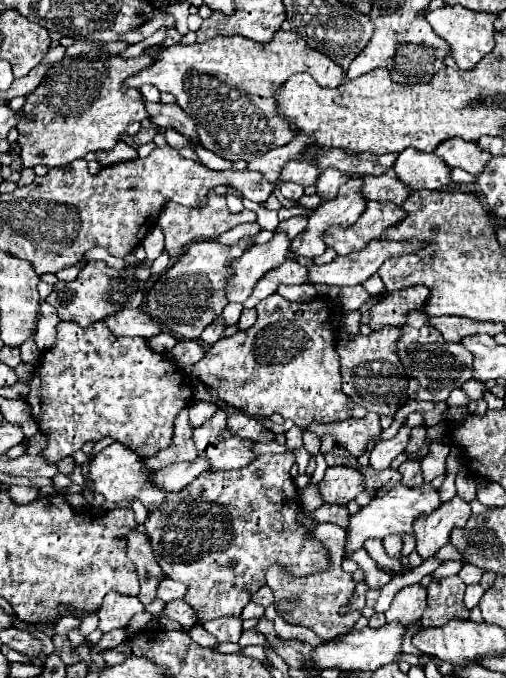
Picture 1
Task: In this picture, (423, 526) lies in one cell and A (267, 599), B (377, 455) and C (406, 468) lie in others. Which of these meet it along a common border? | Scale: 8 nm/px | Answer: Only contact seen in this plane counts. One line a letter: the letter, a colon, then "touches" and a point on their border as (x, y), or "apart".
A: apart
B: apart
C: apart

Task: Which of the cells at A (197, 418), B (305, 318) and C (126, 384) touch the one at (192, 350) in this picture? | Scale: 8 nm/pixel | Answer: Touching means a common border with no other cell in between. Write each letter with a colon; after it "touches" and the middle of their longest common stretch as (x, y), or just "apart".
A: apart
B: touches (198, 360)
C: touches (173, 361)

